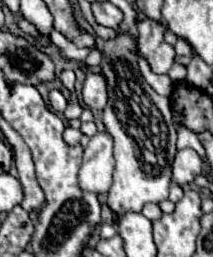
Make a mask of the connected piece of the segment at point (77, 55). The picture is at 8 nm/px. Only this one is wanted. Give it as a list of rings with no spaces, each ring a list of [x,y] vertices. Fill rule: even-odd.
[[[54,31],[54,33],[50,35],[50,39],[56,43],[56,47],[58,47],[58,51],[60,51],[60,55],[62,55],[64,59],[76,59],[78,62],[83,62],[84,59],[88,57],[88,53],[90,53],[88,47],[78,47],[78,45],[74,45],[74,43],[68,41],[60,31]]]

